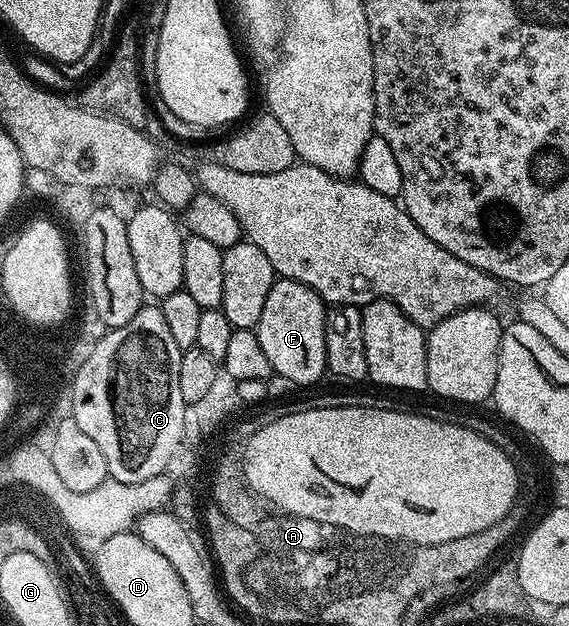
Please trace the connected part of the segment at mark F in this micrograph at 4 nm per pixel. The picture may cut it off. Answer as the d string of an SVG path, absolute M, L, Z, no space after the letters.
M274 279L271 294L263 306L263 318L255 329L259 346L267 353L274 373L293 384L313 384L326 375L325 314L327 305L314 288L294 280Z

